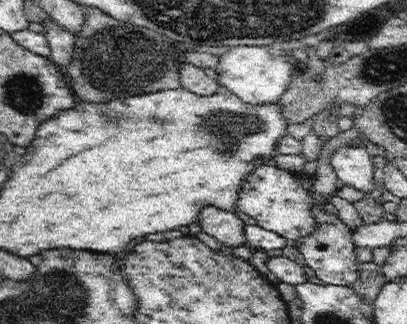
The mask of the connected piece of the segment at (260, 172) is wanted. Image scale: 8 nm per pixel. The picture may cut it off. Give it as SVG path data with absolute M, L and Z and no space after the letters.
M259 166L243 180L243 188L239 188L236 199L236 208L255 218L261 228L295 241L299 237L310 235L316 229L311 202L313 196L295 180L291 171L274 166Z

